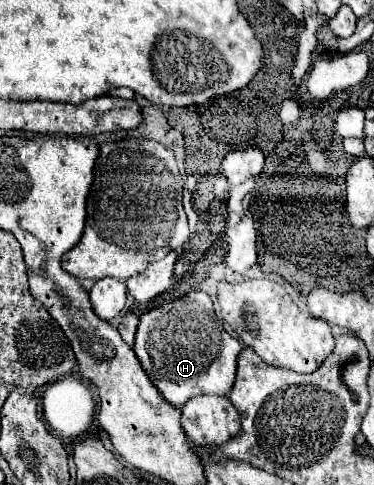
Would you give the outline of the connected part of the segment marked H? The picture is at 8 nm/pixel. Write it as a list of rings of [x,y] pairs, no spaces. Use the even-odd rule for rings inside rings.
[[[175,287],[165,293],[169,295],[171,303],[143,313],[133,347],[149,379],[155,383],[155,387],[159,387],[161,395],[175,407],[183,407],[191,397],[197,395],[229,395],[235,383],[237,355],[241,351],[239,339],[231,337],[223,329],[221,319],[215,315],[211,297],[207,293],[189,291],[189,287],[187,291],[179,291]]]

